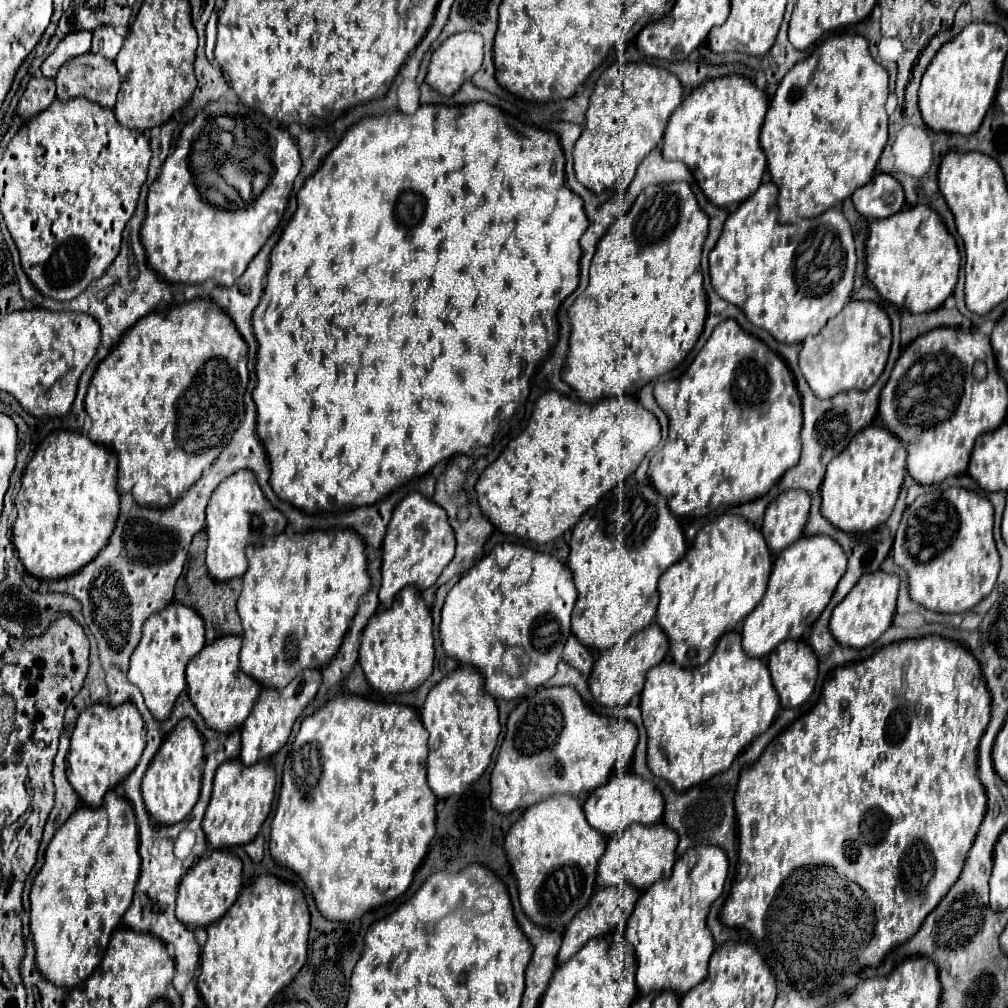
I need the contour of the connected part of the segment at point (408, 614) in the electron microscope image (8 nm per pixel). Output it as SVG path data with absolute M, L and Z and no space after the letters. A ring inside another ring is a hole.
M405 587L399 593L399 601L383 613L369 619L359 649L359 665L367 677L367 683L379 693L405 693L417 689L433 671L433 619L427 605L419 597L419 591Z

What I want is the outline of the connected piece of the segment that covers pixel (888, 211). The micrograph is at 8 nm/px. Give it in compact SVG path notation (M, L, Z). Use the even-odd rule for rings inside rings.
M877 173L867 185L853 193L855 209L867 219L885 219L905 203L901 183L887 173Z

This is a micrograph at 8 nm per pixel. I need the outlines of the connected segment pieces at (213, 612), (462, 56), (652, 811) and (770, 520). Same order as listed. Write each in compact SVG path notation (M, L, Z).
M205 531L197 533L191 541L189 547L189 561L187 561L187 569L185 569L185 577L177 579L175 585L175 601L177 603L185 603L187 607L193 607L205 621L205 639L207 643L213 643L219 637L225 635L241 635L243 627L241 627L241 619L237 615L237 599L241 593L241 579L231 579L225 583L213 581L205 569L205 547L207 547L207 535Z
M455 33L435 49L425 81L441 95L451 97L473 77L483 61L483 41L479 33Z
M616 773L609 777L605 785L589 793L589 797L583 803L583 813L593 829L597 829L603 835L613 835L621 833L631 823L643 823L643 825L659 823L663 813L663 797L659 789L655 789L649 781L643 781L634 773Z
M801 489L781 493L775 501L769 503L765 509L761 533L773 555L781 553L803 535L809 517L809 505L809 493Z

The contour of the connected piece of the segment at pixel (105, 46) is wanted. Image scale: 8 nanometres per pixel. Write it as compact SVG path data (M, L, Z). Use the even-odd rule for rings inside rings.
M103 25L101 29L95 29L93 31L93 45L91 45L91 53L99 53L103 55L105 59L113 61L119 53L123 45L123 39L115 33L113 27L109 25Z

